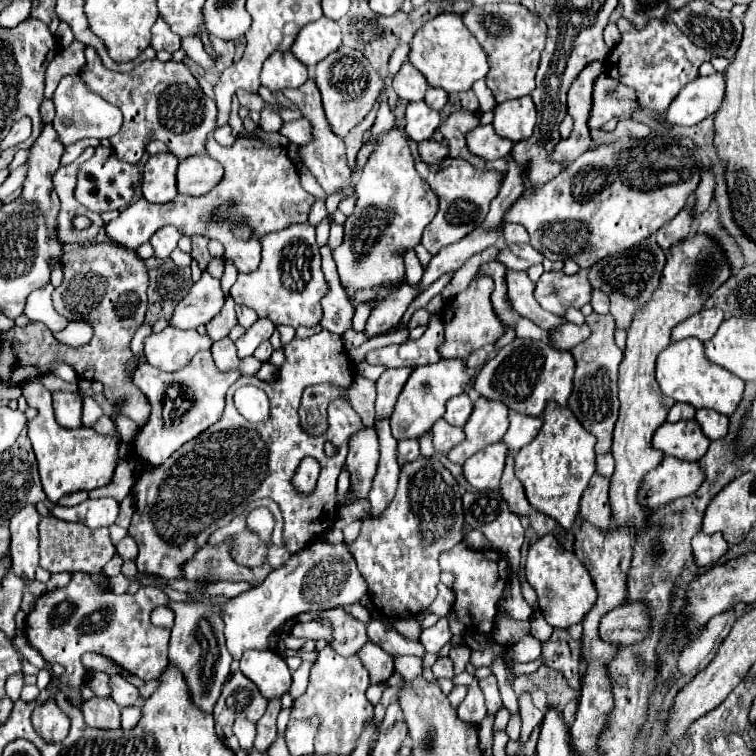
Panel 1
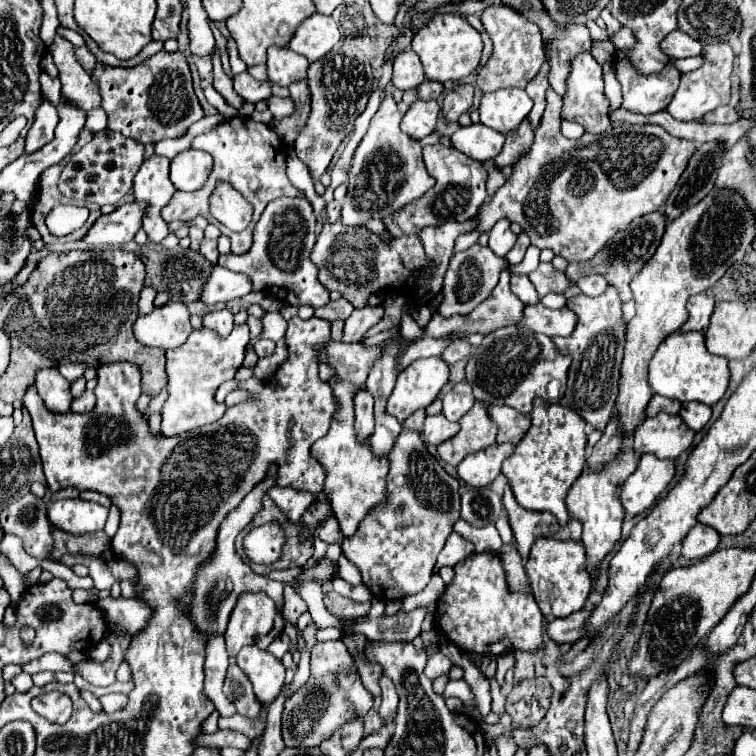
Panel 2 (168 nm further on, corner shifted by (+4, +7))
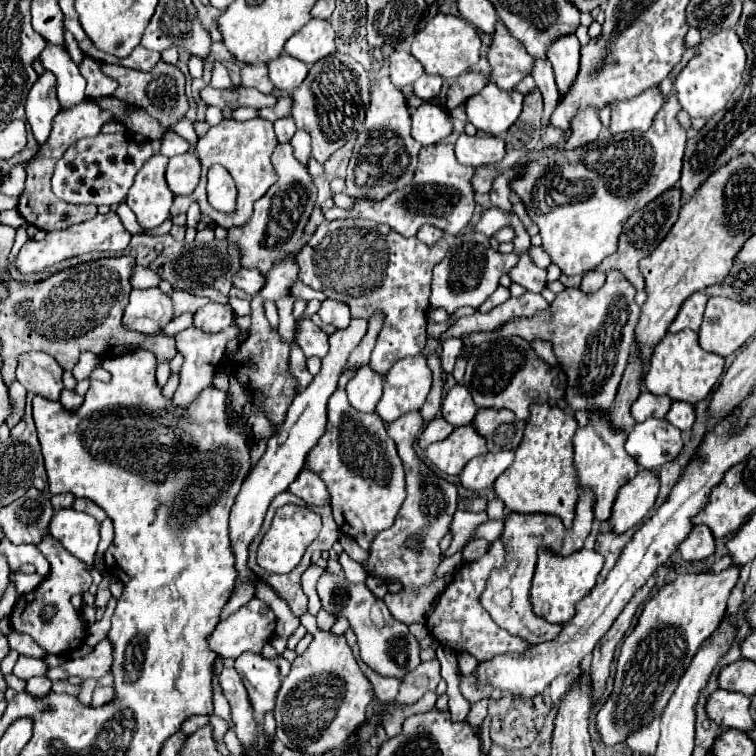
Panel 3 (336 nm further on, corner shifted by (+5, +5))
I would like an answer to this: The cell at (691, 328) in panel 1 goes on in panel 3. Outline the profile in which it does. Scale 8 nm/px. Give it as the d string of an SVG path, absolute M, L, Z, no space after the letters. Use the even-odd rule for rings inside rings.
M694 292L680 308L678 316L674 318L674 322L670 324L670 332L680 332L684 328L690 328L694 332L700 330L700 324L702 324L702 314L704 314L704 308L706 308L706 302L708 302L708 296L704 292Z

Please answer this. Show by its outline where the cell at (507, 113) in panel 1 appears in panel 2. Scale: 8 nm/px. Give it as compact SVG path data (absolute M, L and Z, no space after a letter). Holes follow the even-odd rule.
M505 88L499 92L485 94L479 106L481 122L489 128L507 134L515 130L531 112L533 102L521 88Z

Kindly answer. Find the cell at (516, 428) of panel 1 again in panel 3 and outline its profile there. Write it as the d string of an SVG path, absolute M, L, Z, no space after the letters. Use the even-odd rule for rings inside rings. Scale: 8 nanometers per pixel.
M480 408L472 420L472 426L486 438L490 452L516 450L524 432L524 422L516 420L514 412L494 408Z

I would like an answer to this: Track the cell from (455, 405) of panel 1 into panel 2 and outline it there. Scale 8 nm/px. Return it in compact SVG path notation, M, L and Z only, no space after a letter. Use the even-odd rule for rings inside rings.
M463 382L455 384L443 394L443 414L451 422L457 422L463 414L467 414L473 404L475 404L475 396L469 384L463 384Z

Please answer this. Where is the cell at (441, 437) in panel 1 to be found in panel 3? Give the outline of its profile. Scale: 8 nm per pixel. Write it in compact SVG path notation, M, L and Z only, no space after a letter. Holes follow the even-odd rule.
M436 416L436 418L430 420L430 422L426 424L426 428L422 430L418 444L420 444L420 448L426 448L426 446L430 446L432 442L438 442L438 440L448 438L452 430L454 430L452 424L448 424L444 418Z

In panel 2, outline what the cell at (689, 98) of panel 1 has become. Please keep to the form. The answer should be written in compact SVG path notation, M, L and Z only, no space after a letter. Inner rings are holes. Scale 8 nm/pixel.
M729 44L719 46L705 46L705 62L695 72L687 72L681 76L681 84L669 104L669 114L677 120L701 120L707 112L715 110L717 106L723 106L731 98L731 86L733 86L733 50Z

